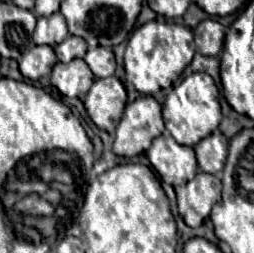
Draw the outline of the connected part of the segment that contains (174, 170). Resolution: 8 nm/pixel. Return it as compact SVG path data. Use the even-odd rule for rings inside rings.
M161 134L147 150L147 158L163 182L183 186L197 174L195 152L189 146L181 146L171 134Z

